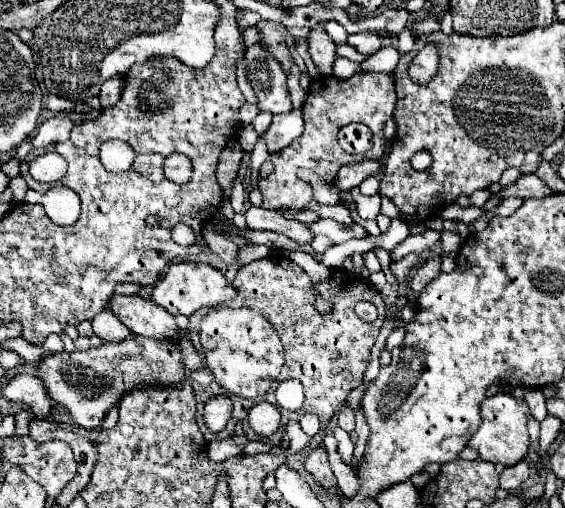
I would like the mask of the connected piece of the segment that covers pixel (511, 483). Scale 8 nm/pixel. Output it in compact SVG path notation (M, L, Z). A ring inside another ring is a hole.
M525 460L517 462L515 466L509 466L501 472L501 488L513 492L517 490L525 480L529 478L529 464Z

